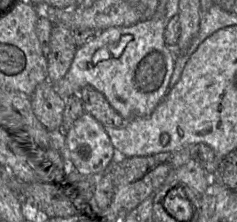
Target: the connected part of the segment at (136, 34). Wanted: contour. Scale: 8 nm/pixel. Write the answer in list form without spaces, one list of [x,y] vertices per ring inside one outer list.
[[[167,18],[142,20],[127,27],[110,27],[77,48],[66,75],[53,85],[63,96],[77,95],[81,88],[90,85],[101,92],[110,105],[130,120],[148,116],[168,92],[173,74],[176,53],[164,42]]]

